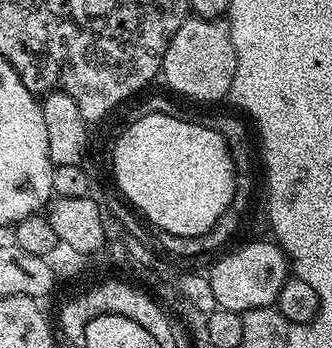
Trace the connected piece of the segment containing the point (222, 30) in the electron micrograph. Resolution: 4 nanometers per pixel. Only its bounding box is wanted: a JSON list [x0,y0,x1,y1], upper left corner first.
[160,16,236,100]

